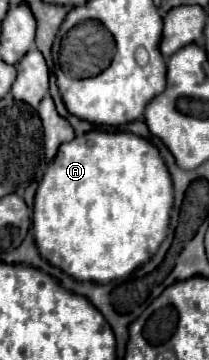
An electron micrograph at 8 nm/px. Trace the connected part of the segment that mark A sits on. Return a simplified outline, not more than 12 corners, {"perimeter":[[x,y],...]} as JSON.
{"perimeter":[[127,131],[63,143],[35,195],[39,255],[75,281],[133,273],[173,187]]}

